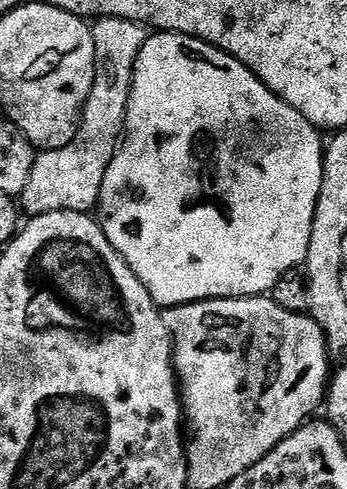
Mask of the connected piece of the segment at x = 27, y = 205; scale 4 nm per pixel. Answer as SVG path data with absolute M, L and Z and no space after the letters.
M119 16L95 19L92 31L96 46L94 85L88 94L86 105L82 107L76 139L60 148L43 151L35 159L28 186L20 193L21 207L26 212L30 211L31 217L43 216L46 212L89 213L97 209L106 167L120 142L120 133L126 123L126 107L130 97L130 83L134 77L134 63L144 46L148 32L143 25Z

